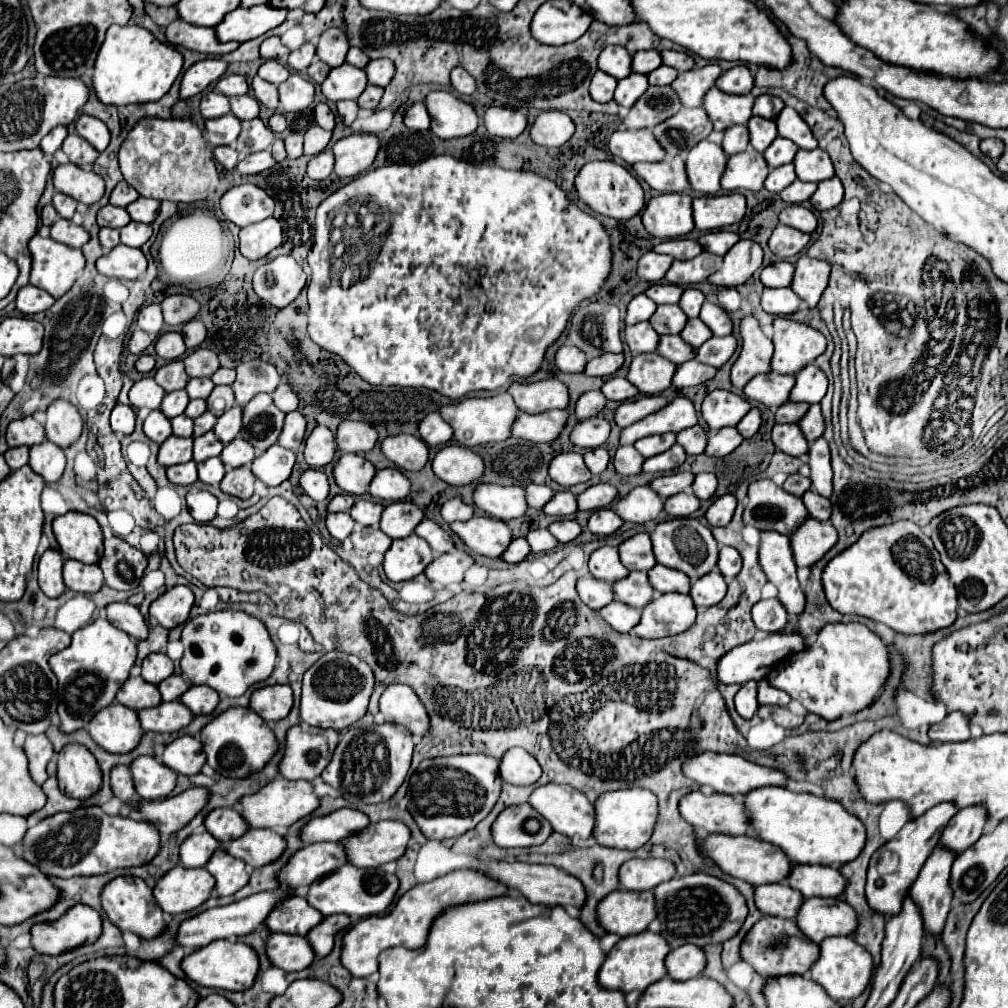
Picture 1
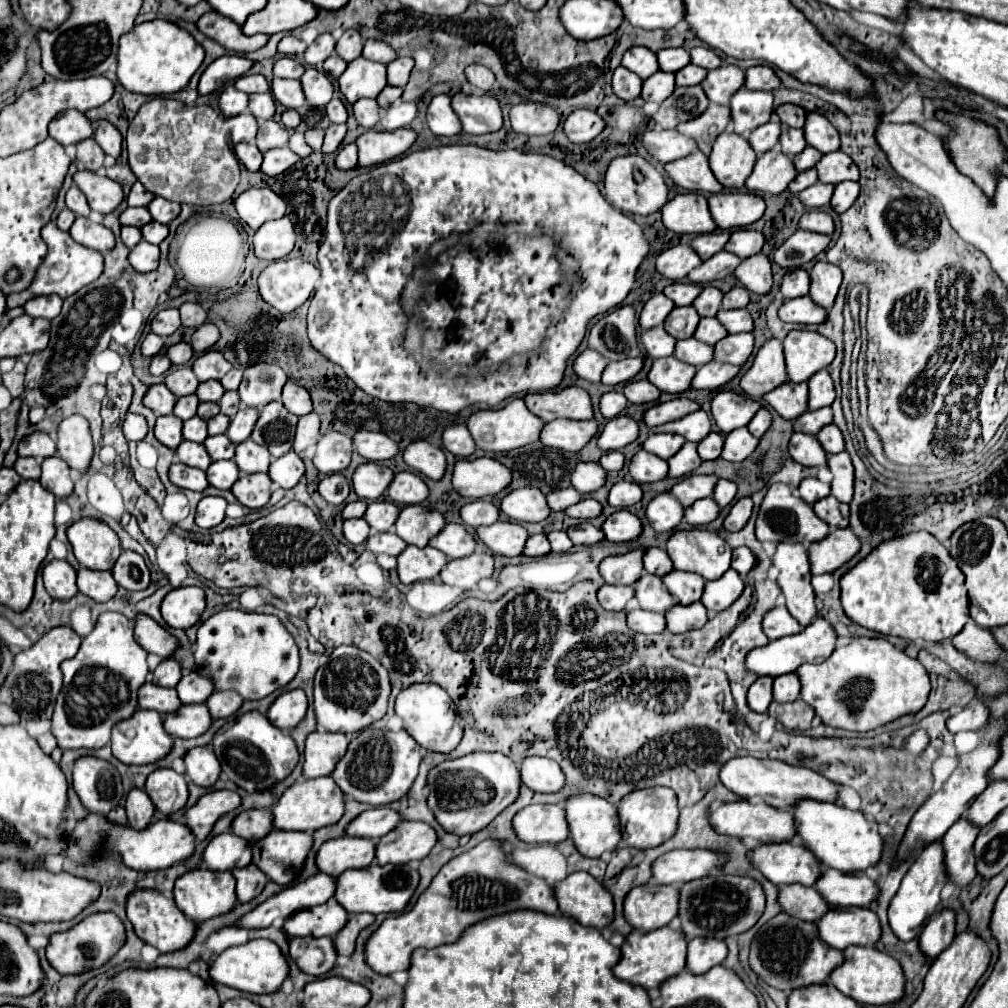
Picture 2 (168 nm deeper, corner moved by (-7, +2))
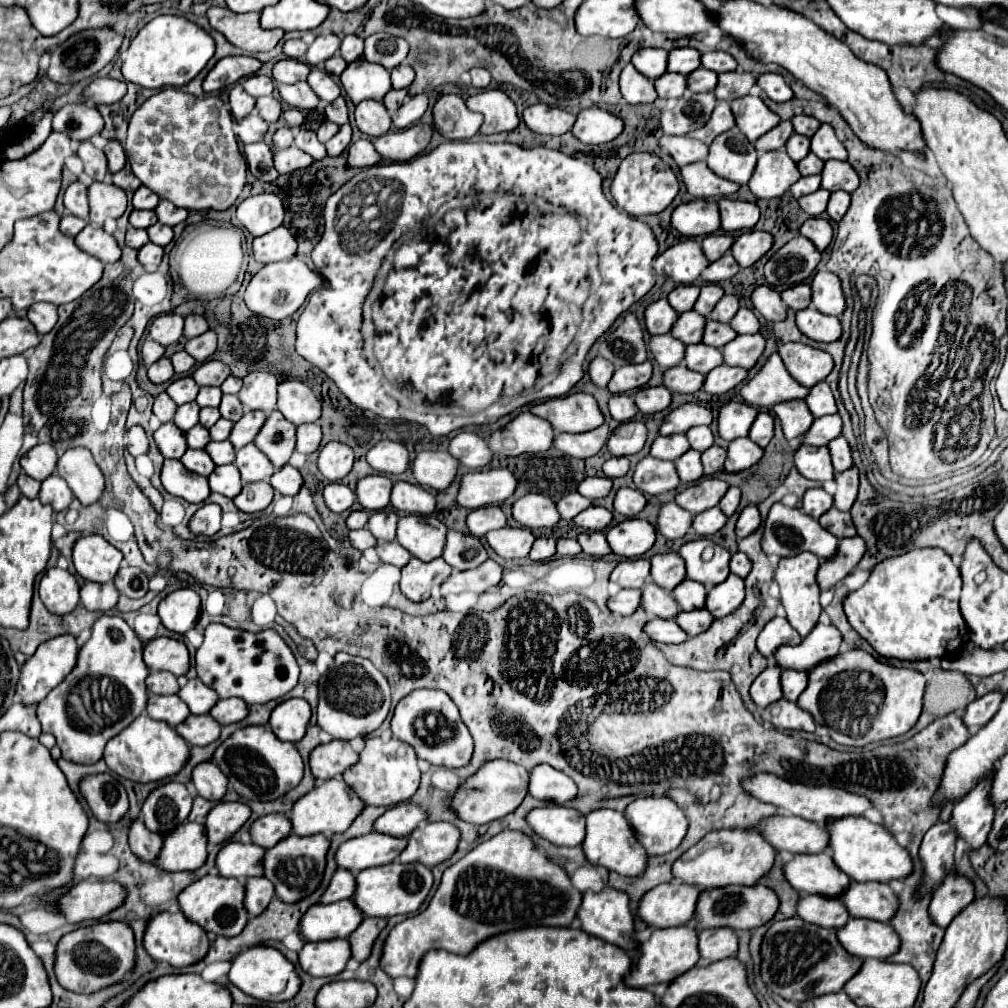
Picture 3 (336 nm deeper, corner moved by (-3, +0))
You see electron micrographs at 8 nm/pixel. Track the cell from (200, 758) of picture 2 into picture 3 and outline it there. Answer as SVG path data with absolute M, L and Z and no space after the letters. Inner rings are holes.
M212 762L196 764L192 770L192 782L202 798L214 800L214 802L222 800L222 796L226 792L226 784L228 784L222 770L218 766L214 766Z

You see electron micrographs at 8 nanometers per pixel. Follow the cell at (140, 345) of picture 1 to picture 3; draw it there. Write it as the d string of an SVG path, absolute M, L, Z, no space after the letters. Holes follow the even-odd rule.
M146 338L146 340L144 340L144 344L142 344L142 350L140 350L144 364L146 364L146 366L154 364L158 358L162 358L162 356L164 356L164 350L166 350L166 348L164 348L162 344L158 344L158 342L154 342L154 340Z

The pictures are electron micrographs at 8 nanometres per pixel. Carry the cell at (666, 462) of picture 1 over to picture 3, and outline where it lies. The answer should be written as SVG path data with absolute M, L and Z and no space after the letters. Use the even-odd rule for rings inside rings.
M688 450L684 452L676 462L676 472L680 476L682 482L694 482L698 480L704 472L702 472L702 462L700 462L700 452L698 450Z

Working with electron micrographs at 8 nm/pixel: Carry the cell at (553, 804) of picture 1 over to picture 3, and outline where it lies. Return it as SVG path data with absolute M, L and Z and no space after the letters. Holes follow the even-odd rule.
M598 808L586 814L586 836L582 842L582 850L590 864L600 864L624 876L642 874L642 868L646 868L646 860L648 860L646 850L638 844L634 830L630 828L624 814L610 808Z

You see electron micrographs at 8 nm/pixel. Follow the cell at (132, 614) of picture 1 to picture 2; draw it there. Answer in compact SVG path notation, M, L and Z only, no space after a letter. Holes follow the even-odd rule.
M138 614L136 616L136 626L134 626L134 636L136 636L136 642L150 654L156 654L160 656L162 660L164 658L170 658L180 642L176 636L172 636L170 632L166 632L160 624L156 624L150 616L146 614Z

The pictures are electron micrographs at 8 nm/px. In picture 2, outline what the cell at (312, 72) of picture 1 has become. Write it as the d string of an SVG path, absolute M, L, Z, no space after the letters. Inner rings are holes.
M332 54L332 56L330 56L322 66L324 66L324 72L326 72L326 74L330 74L330 76L338 78L338 76L346 70L346 66L348 66L348 64L346 64L338 54Z

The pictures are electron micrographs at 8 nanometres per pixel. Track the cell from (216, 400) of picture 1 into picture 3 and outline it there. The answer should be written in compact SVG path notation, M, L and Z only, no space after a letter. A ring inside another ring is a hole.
M222 396L222 402L220 402L220 414L222 414L222 418L228 418L228 420L236 422L236 420L244 414L238 396Z

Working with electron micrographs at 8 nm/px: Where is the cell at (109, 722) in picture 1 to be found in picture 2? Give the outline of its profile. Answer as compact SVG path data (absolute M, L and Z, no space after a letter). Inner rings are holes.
M136 710L132 718L118 722L112 730L114 758L120 760L122 764L130 764L130 766L132 764L144 766L144 764L152 764L152 762L166 758L168 752L172 750L172 742L174 742L174 738L170 734L166 734L166 730L162 726L162 716L154 710Z

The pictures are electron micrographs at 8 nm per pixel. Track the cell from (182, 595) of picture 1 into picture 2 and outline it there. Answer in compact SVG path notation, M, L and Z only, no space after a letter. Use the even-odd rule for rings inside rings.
M198 586L174 588L166 594L162 602L162 618L172 628L188 630L194 626L206 608L204 590Z

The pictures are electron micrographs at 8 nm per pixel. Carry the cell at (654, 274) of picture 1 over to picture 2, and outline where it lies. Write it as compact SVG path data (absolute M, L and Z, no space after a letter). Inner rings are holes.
M690 244L672 246L656 258L656 270L664 278L674 280L674 282L684 280L690 274L690 270L698 268L700 264L702 264L702 260L698 258L696 250Z

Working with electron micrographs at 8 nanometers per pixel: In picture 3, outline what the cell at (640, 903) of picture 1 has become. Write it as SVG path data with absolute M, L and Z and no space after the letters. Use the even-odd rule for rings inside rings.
M666 882L648 890L638 904L638 918L652 928L682 926L690 922L694 914L694 902L698 898L696 886L682 882Z

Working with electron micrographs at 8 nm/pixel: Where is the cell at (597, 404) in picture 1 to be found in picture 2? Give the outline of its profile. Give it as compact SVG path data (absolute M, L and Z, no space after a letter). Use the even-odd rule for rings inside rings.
M612 390L612 392L606 392L600 400L600 412L604 418L616 418L624 408L628 406L628 400L626 396L620 392L620 390Z

